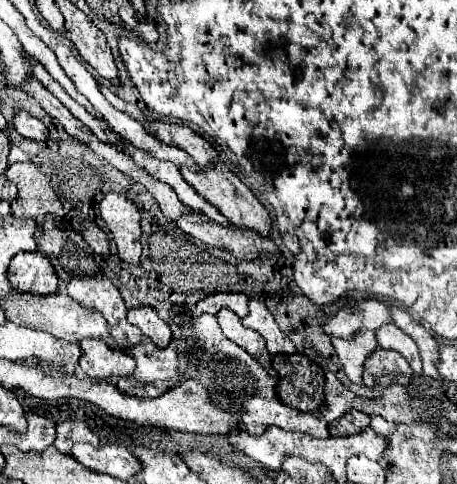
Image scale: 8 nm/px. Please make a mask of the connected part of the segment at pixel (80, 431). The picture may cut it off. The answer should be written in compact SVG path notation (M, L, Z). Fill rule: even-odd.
M67 419L57 423L57 435L55 435L55 447L63 451L65 455L71 455L73 443L93 443L99 445L99 437L81 421Z

